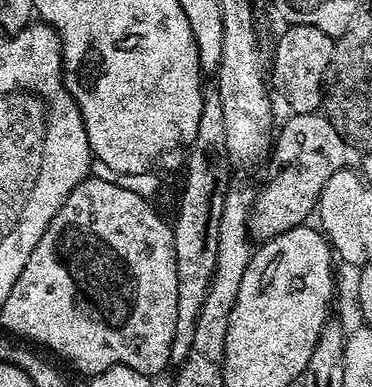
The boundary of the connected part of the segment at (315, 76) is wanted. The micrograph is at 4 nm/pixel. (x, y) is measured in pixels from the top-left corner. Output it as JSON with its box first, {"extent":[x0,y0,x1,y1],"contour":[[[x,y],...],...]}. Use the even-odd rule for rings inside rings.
{"extent":[271,23,334,115],"contour":[[[298,23],[286,26],[286,31],[277,39],[277,44],[273,47],[273,79],[271,75],[271,83],[281,94],[281,99],[290,108],[292,114],[302,115],[303,113],[317,113],[323,107],[323,84],[325,74],[327,73],[327,65],[331,61],[331,53],[333,52],[334,36],[323,33],[323,29],[315,29],[315,25],[299,25]]]}

